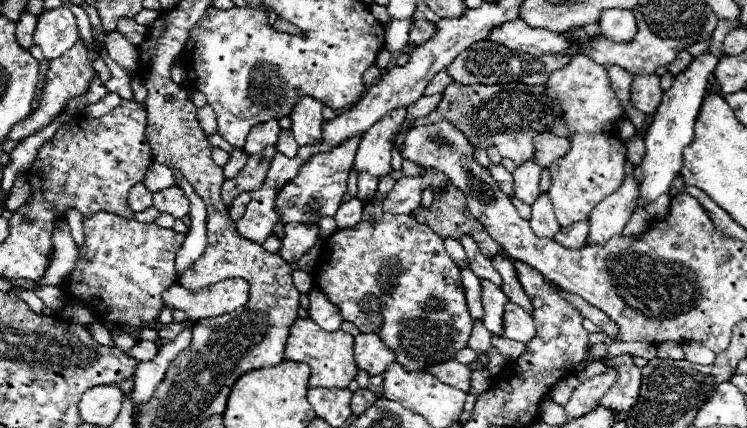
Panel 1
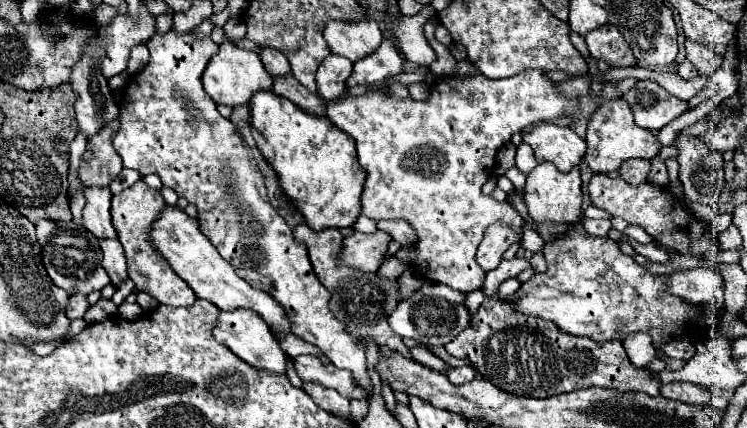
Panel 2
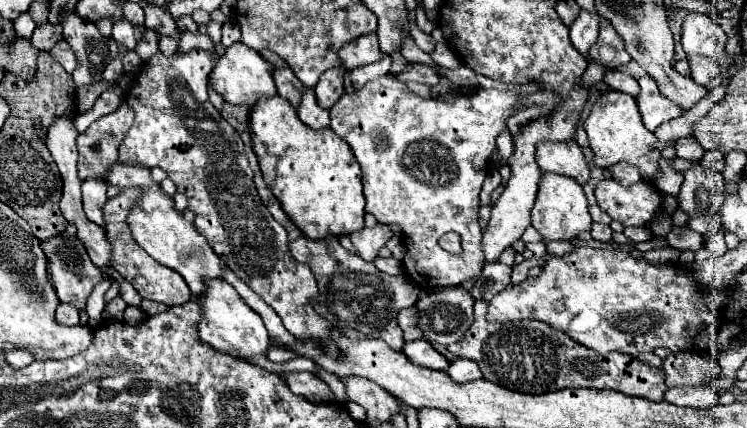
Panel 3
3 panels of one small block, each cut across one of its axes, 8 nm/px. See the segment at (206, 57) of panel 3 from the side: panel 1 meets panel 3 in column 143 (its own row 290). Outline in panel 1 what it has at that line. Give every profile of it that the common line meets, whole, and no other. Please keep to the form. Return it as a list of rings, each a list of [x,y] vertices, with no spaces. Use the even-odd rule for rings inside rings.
[[[98,212],[92,218],[84,220],[84,246],[80,248],[76,268],[68,274],[66,290],[86,302],[94,312],[98,312],[102,318],[108,318],[116,324],[134,324],[140,328],[154,328],[156,316],[162,310],[162,292],[170,288],[176,280],[176,268],[174,258],[184,242],[184,234],[174,232],[172,228],[160,228],[156,224],[144,224],[136,220],[126,220],[110,212]]]

